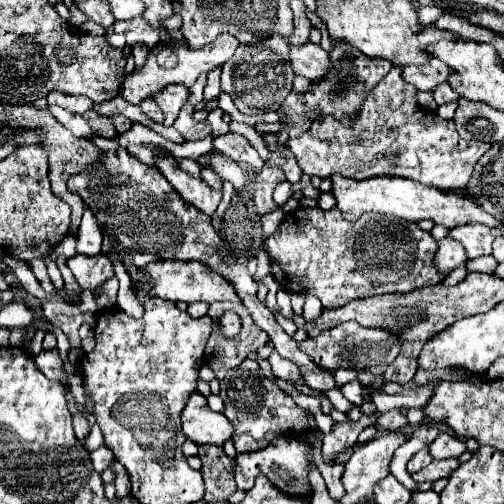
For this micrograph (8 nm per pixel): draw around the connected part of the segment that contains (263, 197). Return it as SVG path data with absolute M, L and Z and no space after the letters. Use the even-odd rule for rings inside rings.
M264 166L258 172L258 176L256 175L254 181L250 183L258 215L262 216L277 209L276 203L272 200L272 194L276 184L280 180L284 180L284 178L286 176L284 176L284 172L280 172L280 168L276 168L276 166Z

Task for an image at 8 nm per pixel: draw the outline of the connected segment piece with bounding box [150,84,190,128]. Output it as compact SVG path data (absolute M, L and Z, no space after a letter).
M170 84L168 88L164 88L164 90L160 90L160 92L156 92L156 94L150 96L150 98L160 106L160 110L166 114L166 118L164 118L164 126L166 126L166 128L170 128L170 126L174 124L180 108L182 108L182 106L186 104L186 100L188 100L188 94L190 94L188 88Z

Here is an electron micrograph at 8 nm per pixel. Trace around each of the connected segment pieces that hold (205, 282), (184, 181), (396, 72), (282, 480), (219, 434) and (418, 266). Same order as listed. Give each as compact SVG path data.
M158 260L152 262L148 266L142 268L146 278L152 278L154 288L150 290L152 296L164 298L164 300L184 300L184 302L196 302L196 300L204 300L208 304L216 301L241 301L236 294L232 284L218 274L216 270L212 270L210 266L202 264L202 262L184 262L184 260Z
M160 156L156 160L156 168L162 172L162 176L172 184L172 188L178 192L178 196L186 202L192 204L198 212L212 216L222 200L222 192L212 190L204 180L192 178L180 168L174 168L176 162L170 156Z
M394 66L388 76L384 76L374 90L368 94L360 108L360 116L354 126L342 126L332 116L314 120L310 130L298 138L288 140L288 148L298 160L298 166L308 176L346 176L352 180L364 180L374 176L404 176L438 190L458 190L464 188L470 178L476 162L490 150L490 144L478 140L464 140L458 136L452 120L442 120L438 114L422 110L416 102L416 88L402 78L402 68Z
M278 436L276 440L272 440L272 444L268 444L266 448L258 452L244 452L236 456L238 490L250 490L254 486L254 478L258 474L266 474L280 490L288 494L302 494L302 492L308 494L312 492L310 482L308 482L308 470L306 470L308 462L312 462L312 456L310 456L310 446L306 442L288 438L288 436Z
M194 392L182 410L182 430L186 438L196 444L216 446L224 446L234 432L230 420L220 412L212 412L200 392Z
M316 206L288 212L278 230L264 240L264 250L272 258L272 276L284 290L294 294L312 294L320 298L324 308L338 308L364 296L412 292L416 288L432 286L444 280L444 276L436 276L436 268L432 268L436 240L430 236L430 232L420 230L414 222L406 222L394 216L364 214L358 222L348 222L336 206L332 210L322 210Z

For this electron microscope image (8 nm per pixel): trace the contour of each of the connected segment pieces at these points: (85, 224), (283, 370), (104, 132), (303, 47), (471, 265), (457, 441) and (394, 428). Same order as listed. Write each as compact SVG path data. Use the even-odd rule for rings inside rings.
M86 206L84 208L84 216L82 216L82 224L78 230L78 244L76 244L76 252L78 254L86 254L86 256L96 256L100 252L100 244L102 244L102 228L96 222L94 212Z
M272 352L272 356L268 358L270 366L272 366L272 372L278 376L278 378L284 378L284 380L290 380L290 382L304 382L304 376L300 374L298 366L286 358L282 358L278 352Z
M96 116L96 118L92 118L92 120L90 120L90 124L92 124L92 132L94 132L96 136L112 138L112 136L116 136L116 134L118 134L118 132L114 130L112 120L110 120L108 116Z
M304 42L300 46L290 44L290 64L296 74L308 80L320 80L328 72L328 52L314 42Z
M484 256L484 258L472 258L472 260L466 260L464 262L468 272L494 272L496 268L496 260L494 256Z
M440 434L430 446L428 446L433 459L441 460L446 458L459 458L462 452L467 450L462 438L452 436L452 434Z
M394 408L394 410L384 412L384 414L378 418L376 430L378 430L378 432L398 432L398 430L402 430L406 424L408 424L406 416L402 416L398 408Z

